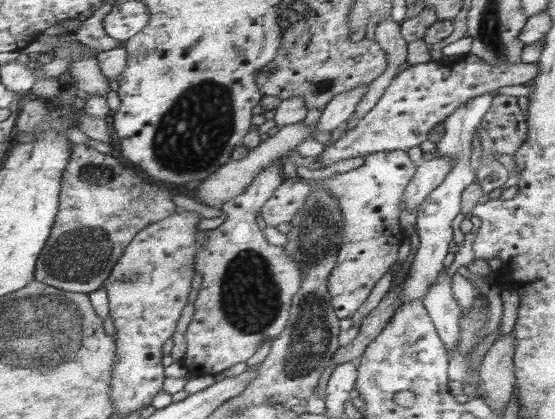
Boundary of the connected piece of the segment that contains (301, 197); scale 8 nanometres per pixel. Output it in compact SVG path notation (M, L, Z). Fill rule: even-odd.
M285 181L274 191L268 202L260 208L260 218L266 225L278 228L282 222L292 222L305 207L313 185L304 182Z

